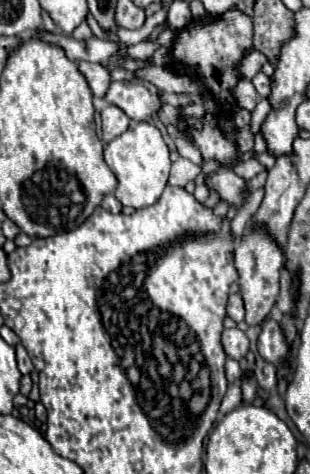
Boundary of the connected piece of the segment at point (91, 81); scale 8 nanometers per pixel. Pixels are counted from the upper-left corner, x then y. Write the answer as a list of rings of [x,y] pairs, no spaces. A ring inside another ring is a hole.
[[[78,62],[78,70],[84,74],[84,78],[88,76],[88,86],[92,94],[102,98],[112,82],[108,70],[102,64],[92,64],[92,62]]]

